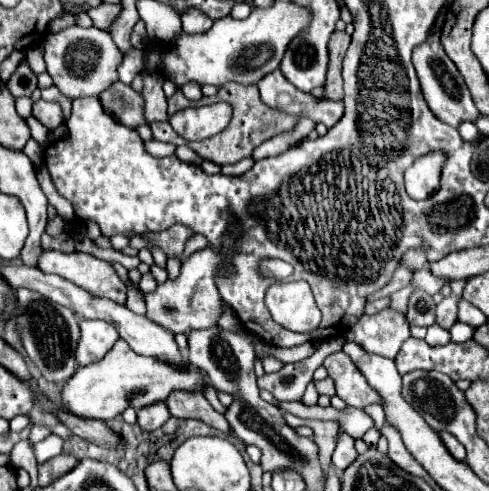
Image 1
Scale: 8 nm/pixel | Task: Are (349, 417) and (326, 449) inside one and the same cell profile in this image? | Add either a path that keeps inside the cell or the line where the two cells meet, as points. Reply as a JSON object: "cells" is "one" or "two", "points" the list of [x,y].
{"cells":"two","points":[[284,413],[294,414],[294,416],[298,416],[298,418],[303,419],[336,422],[341,427],[341,429]]}

